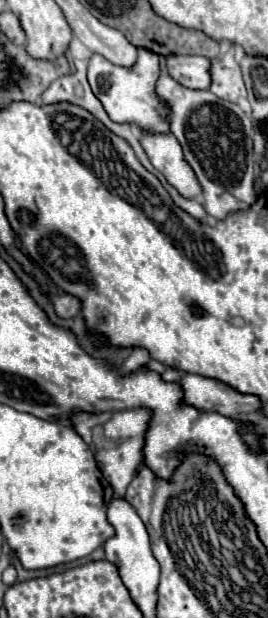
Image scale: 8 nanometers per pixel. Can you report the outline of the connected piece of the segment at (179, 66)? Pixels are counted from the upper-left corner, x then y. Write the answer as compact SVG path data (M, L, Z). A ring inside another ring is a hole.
M167 56L167 70L185 88L207 90L211 86L211 60L205 56Z

